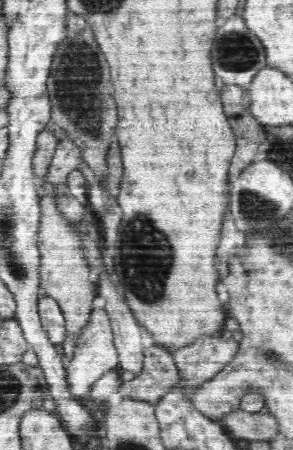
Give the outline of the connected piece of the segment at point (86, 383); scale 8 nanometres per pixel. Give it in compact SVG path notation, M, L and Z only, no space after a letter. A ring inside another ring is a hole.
M95 309L93 315L88 319L88 325L76 339L73 358L65 363L65 381L68 395L83 397L89 393L93 383L101 379L108 371L115 370L117 367L117 351L113 345L113 333L111 333L111 321L105 309Z

